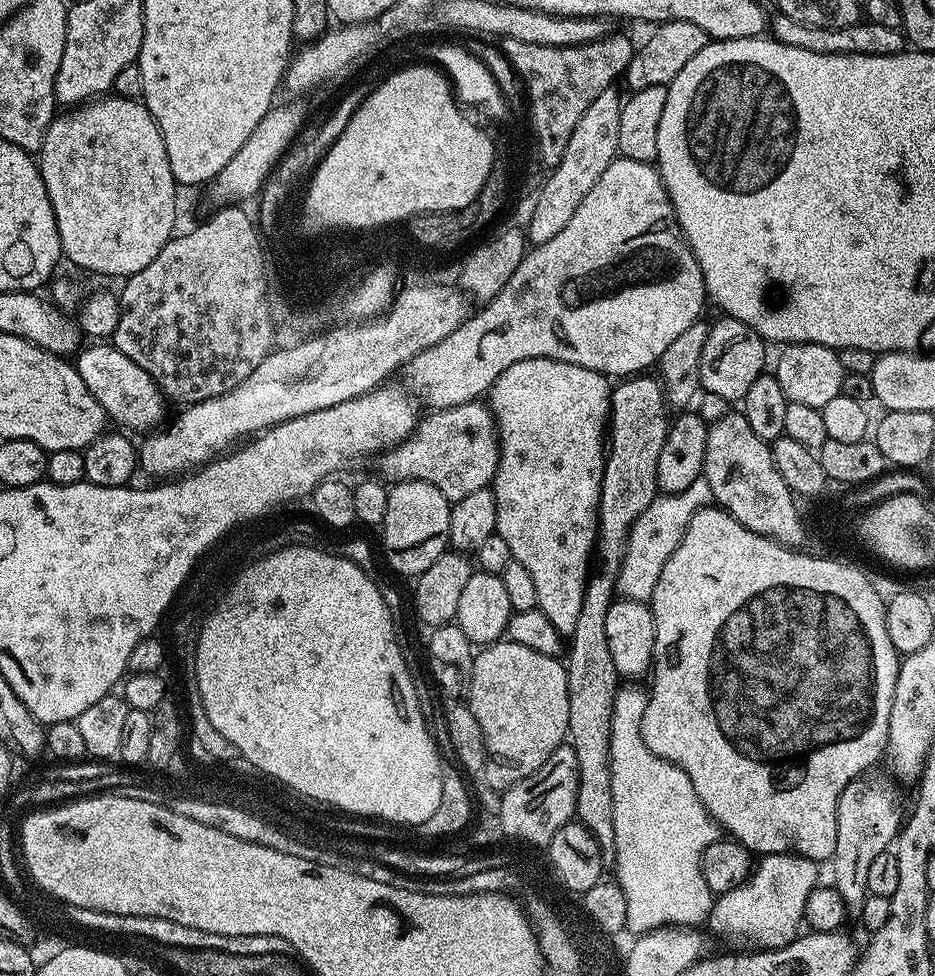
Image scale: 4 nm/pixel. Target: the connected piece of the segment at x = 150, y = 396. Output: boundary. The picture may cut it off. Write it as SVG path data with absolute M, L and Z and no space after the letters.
M112 342L89 344L92 344L89 348L81 347L75 353L74 363L82 382L86 382L86 390L94 394L94 398L108 415L109 421L133 433L144 434L155 429L161 423L159 420L164 416L166 397L155 384L154 379L142 367L136 366L130 358L122 354Z

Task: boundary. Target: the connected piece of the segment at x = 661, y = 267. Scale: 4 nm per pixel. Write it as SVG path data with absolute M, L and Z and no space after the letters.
M620 156L612 160L610 166L606 166L606 170L602 170L602 178L598 178L598 182L594 182L594 187L590 189L590 194L586 194L586 198L582 198L582 206L578 206L578 210L574 210L574 218L570 218L570 222L566 222L566 226L562 226L562 230L558 230L558 234L554 234L554 238L550 238L550 242L537 244L525 253L524 260L511 275L510 280L506 282L505 288L492 300L487 301L481 307L484 309L477 316L476 313L469 315L468 319L458 326L458 330L454 330L454 334L442 338L442 342L438 342L426 350L422 350L408 364L404 365L402 377L404 376L405 381L403 380L403 383L413 396L423 401L425 405L428 403L429 409L439 410L479 401L483 397L480 395L483 392L485 395L491 389L494 381L507 368L514 366L514 362L522 362L526 358L550 358L558 362L570 362L574 366L586 366L586 370L602 372L609 378L627 378L651 369L648 368L651 364L653 367L660 361L666 346L670 346L670 342L674 342L674 338L678 338L678 334L685 332L695 320L701 319L700 311L703 310L704 304L706 305L704 275L694 254L688 249L684 232L680 229L676 211L670 202L667 190L664 189L659 171L652 164L634 162L630 158Z

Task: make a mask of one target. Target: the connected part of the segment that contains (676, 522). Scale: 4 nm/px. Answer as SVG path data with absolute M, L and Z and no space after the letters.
M703 478L686 486L686 490L681 492L657 494L654 502L642 510L632 527L632 534L628 538L628 553L624 556L624 564L618 574L617 593L626 600L651 601L654 586L658 586L658 577L662 575L662 566L666 566L666 562L670 562L670 554L678 550L678 542L682 542L686 534L690 518L694 518L698 510L713 507L713 504L710 482Z

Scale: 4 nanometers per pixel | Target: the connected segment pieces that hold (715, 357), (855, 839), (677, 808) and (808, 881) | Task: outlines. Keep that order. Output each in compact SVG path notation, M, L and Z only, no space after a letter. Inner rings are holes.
M720 318L716 325L713 323L709 327L706 346L702 346L701 389L710 394L719 394L729 402L743 401L754 378L765 375L764 348L766 341L750 330L750 326L731 318Z
M865 774L852 780L842 790L838 798L836 821L838 822L838 842L830 861L832 867L831 887L842 894L849 913L859 914L868 895L870 865L878 854L889 851L900 835L905 809L900 809L900 792L895 779L884 776ZM897 788L897 789L896 789Z
M628 682L617 688L616 697L614 698L614 710L612 711L612 721L610 722L610 790L614 790L614 838L616 846L614 849L614 857L616 856L616 876L615 883L620 885L624 897L627 900L627 922L625 929L631 931L631 935L637 936L651 929L660 927L697 927L703 925L703 921L708 917L709 928L716 932L720 928L720 912L714 908L710 911L714 893L706 886L705 876L702 874L701 860L702 854L705 853L707 846L714 843L715 840L721 839L722 829L712 816L706 810L706 806L702 806L702 802L698 798L698 794L694 794L694 782L690 782L690 778L676 764L666 762L662 758L658 758L658 754L654 754L654 750L650 750L650 746L646 746L646 742L642 742L642 734L640 727L642 726L642 714L648 705L649 693L639 688L639 683Z
M767 853L759 857L750 875L736 891L736 928L729 930L734 940L753 940L760 950L781 948L795 940L801 931L806 898L817 887L817 861L791 853Z

